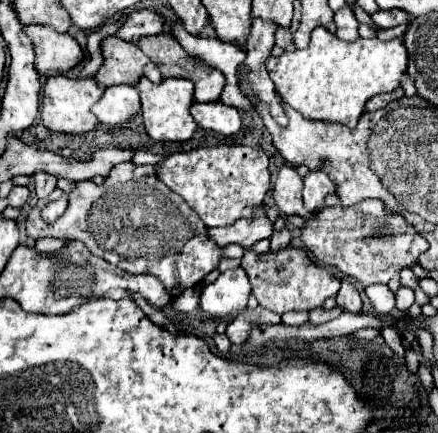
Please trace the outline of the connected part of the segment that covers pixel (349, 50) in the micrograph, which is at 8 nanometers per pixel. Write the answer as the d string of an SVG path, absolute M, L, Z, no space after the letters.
M319 27L313 31L307 49L269 57L265 67L281 101L299 111L305 119L355 127L371 97L399 87L401 77L407 71L407 51L401 39L357 39L347 43L325 27Z

